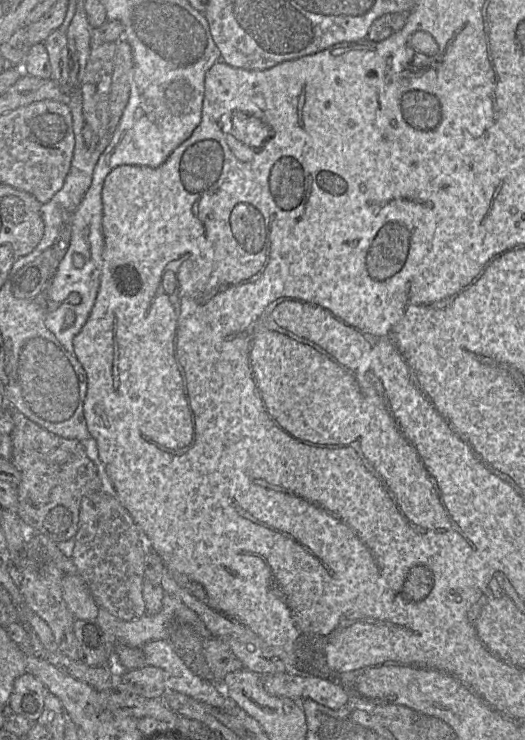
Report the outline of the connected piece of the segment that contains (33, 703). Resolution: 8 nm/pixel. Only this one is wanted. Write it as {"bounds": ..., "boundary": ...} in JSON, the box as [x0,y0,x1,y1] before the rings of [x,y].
{"bounds":[8,673,50,722],"boundary":[[[25,673],[17,677],[8,702],[8,711],[37,722],[44,709],[44,700],[50,693],[35,676]]]}

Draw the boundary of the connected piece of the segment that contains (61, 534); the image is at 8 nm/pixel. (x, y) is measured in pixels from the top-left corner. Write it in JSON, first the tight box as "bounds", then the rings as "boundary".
{"bounds":[5,406,107,544],"boundary":[[[6,406],[5,409],[10,411],[14,422],[10,433],[12,441],[10,462],[21,473],[21,481],[16,486],[18,505],[15,512],[17,516],[27,530],[44,535],[56,544],[74,538],[79,529],[82,498],[106,488],[107,477],[103,465],[100,462],[94,463],[88,457],[86,446],[82,442],[63,438],[47,431],[11,406]]]}

